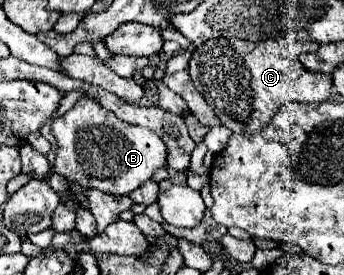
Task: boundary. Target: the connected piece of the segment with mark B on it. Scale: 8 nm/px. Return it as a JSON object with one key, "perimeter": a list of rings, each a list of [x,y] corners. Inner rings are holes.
{"perimeter":[[[85,97],[78,100],[66,115],[52,121],[52,133],[58,141],[54,171],[66,177],[68,183],[78,183],[82,189],[98,189],[110,195],[128,195],[144,181],[148,181],[158,167],[166,165],[166,145],[162,143],[162,139],[158,139],[154,131],[138,125],[128,125]]]}

